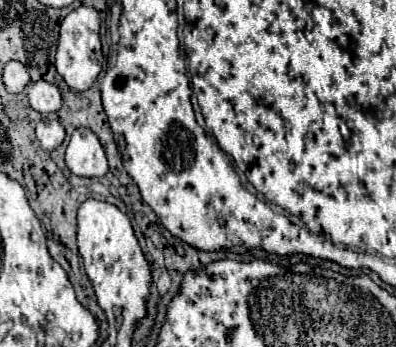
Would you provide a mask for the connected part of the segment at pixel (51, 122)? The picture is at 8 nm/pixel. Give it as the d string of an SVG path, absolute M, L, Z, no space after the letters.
M43 119L35 131L37 131L37 141L45 151L53 151L65 139L65 129L55 119Z

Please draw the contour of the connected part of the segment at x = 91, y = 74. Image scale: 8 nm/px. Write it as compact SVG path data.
M81 5L73 9L61 23L55 69L73 91L87 91L103 69L101 61L103 61L103 53L99 39L99 13L93 7Z

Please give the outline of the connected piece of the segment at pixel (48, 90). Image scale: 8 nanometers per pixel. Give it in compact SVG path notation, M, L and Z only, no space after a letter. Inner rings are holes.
M47 81L31 83L27 87L27 95L29 95L29 105L33 111L47 115L61 109L61 95L53 83L47 83Z

